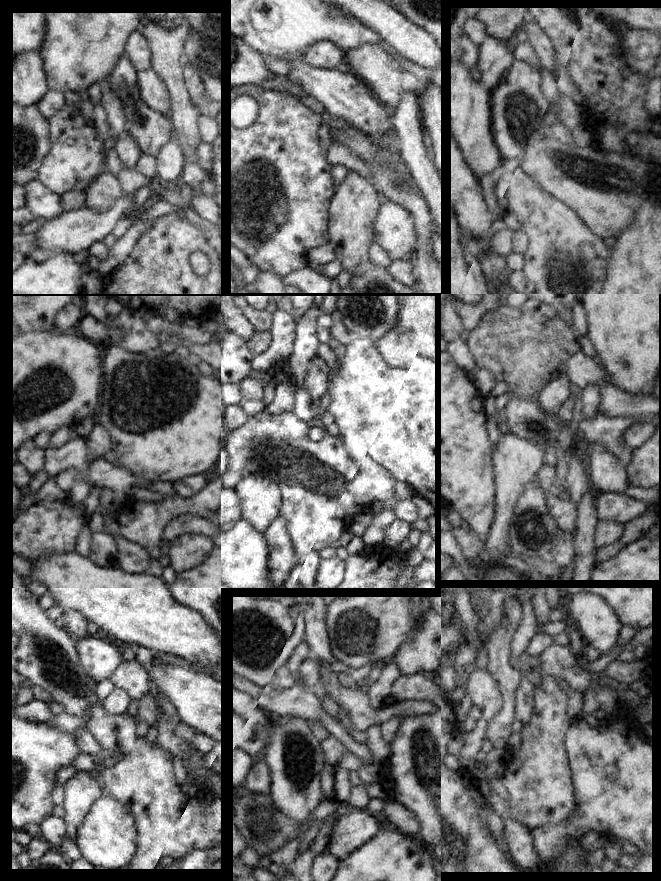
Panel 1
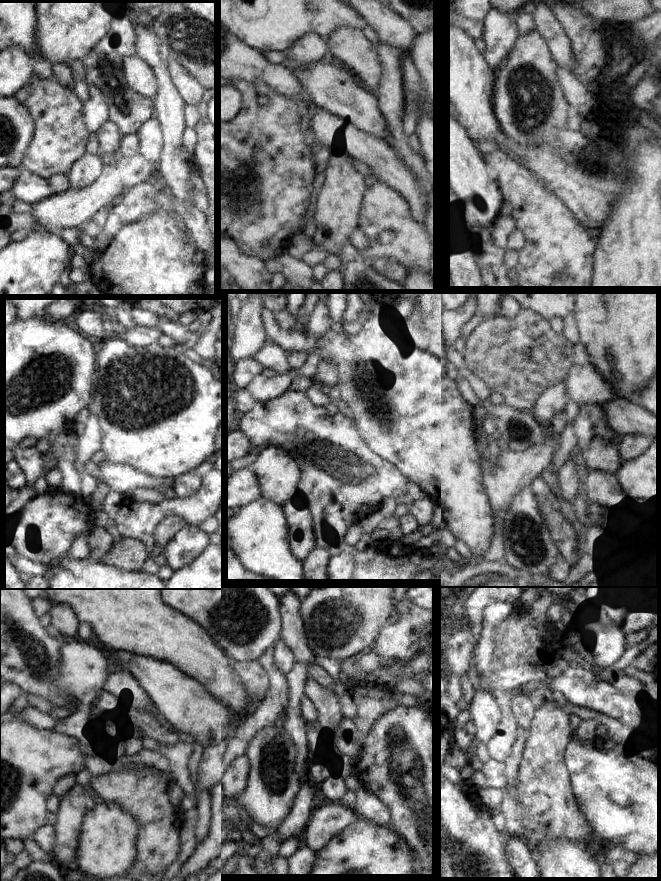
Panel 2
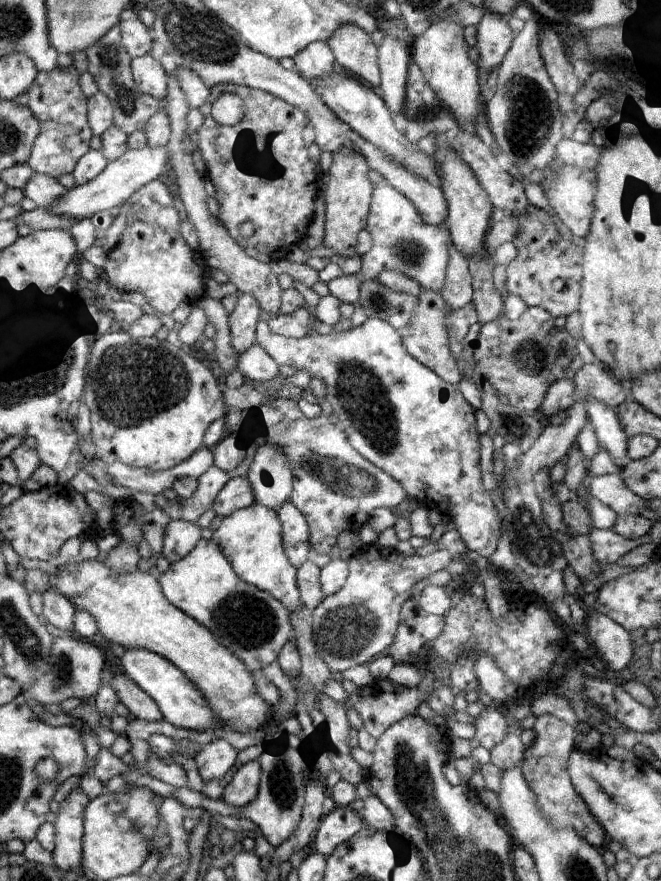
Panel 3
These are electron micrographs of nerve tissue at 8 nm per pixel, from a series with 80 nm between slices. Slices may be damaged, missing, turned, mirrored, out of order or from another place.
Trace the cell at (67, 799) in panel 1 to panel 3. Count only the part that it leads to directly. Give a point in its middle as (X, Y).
(69, 824)

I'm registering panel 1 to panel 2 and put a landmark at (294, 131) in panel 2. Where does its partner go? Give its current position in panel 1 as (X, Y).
(309, 143)

